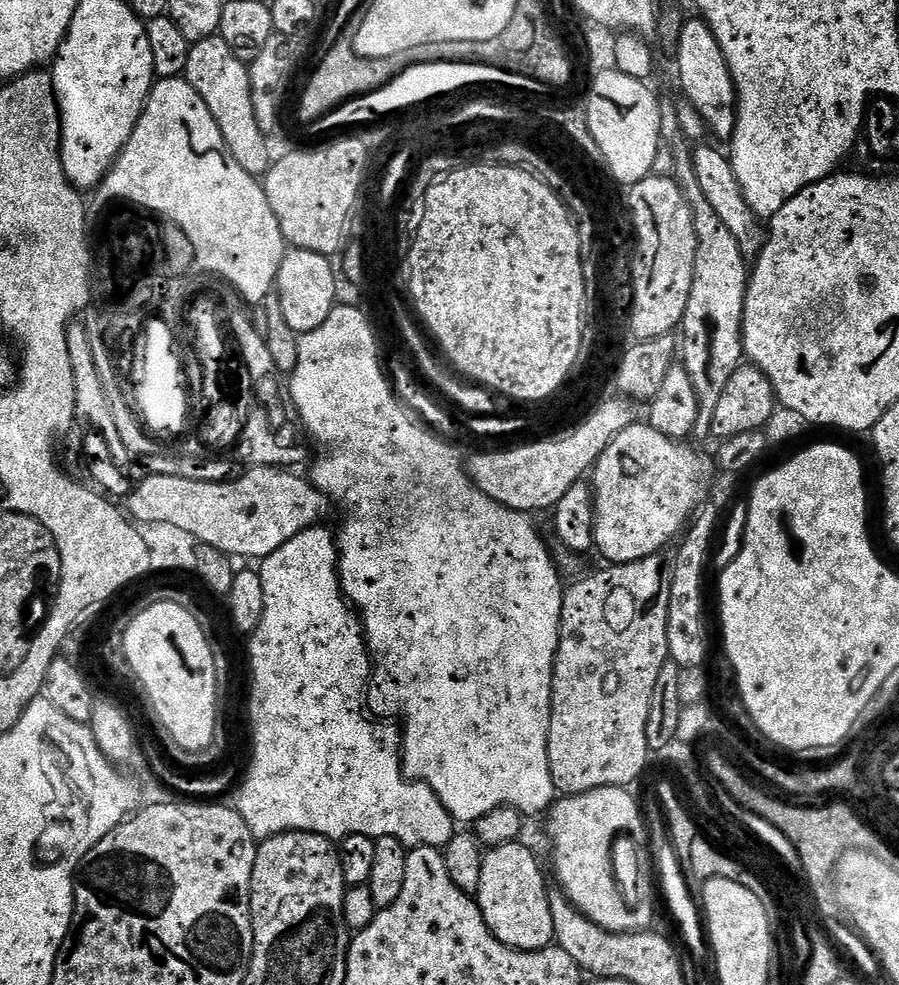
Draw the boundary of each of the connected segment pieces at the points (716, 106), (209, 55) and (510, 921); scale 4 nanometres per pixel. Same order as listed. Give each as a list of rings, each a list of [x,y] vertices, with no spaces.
[[[690,19],[683,25],[675,49],[676,68],[680,71],[680,84],[684,87],[687,103],[704,120],[704,127],[724,142],[731,141],[736,129],[736,87],[732,81],[730,70],[726,66],[726,58],[703,19]]]
[[[219,34],[200,40],[192,45],[186,58],[186,70],[183,79],[198,90],[202,102],[210,106],[210,114],[214,114],[214,122],[218,122],[218,130],[222,130],[224,144],[228,153],[246,170],[246,174],[257,178],[263,177],[274,163],[274,155],[268,149],[269,137],[262,134],[258,126],[258,118],[254,114],[254,98],[252,97],[252,74],[249,65],[240,60],[226,46]]]
[[[524,842],[503,844],[484,852],[482,882],[474,897],[480,905],[486,926],[502,942],[520,952],[537,952],[555,941],[554,918],[548,894],[550,885],[544,881],[544,872],[536,856]]]

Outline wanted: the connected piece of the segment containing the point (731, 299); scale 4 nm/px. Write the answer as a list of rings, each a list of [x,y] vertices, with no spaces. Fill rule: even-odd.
[[[661,95],[659,102],[659,132],[673,156],[673,179],[684,191],[686,202],[694,214],[694,230],[698,248],[694,258],[694,282],[690,282],[690,298],[686,314],[682,314],[678,329],[678,360],[684,375],[690,378],[696,395],[696,425],[692,431],[695,439],[712,436],[714,410],[722,399],[726,382],[742,366],[744,355],[744,303],[748,293],[749,261],[742,254],[734,234],[726,230],[726,222],[714,214],[714,206],[706,202],[706,194],[698,186],[698,174],[692,165],[693,149],[684,141],[678,119],[679,103],[670,96]]]

